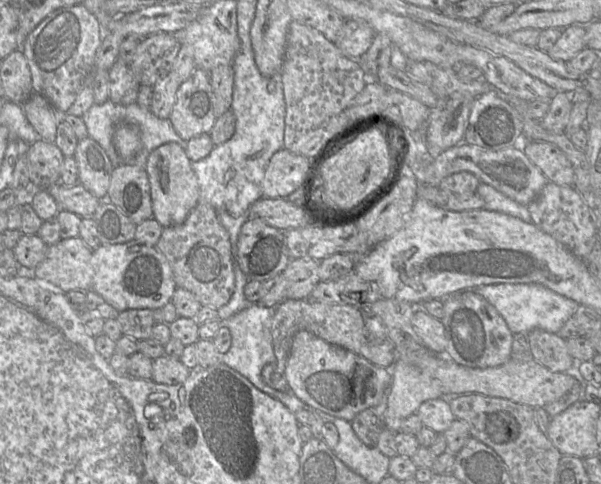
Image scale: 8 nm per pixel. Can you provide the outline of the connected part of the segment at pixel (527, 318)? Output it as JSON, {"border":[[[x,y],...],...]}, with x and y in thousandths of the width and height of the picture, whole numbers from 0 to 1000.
{"border":[[[830,585],[830,587],[815,587],[807,591],[795,591],[782,595],[774,601],[787,601],[792,607],[802,612],[809,618],[827,645],[840,661],[847,682],[852,690],[874,688],[877,690],[887,680],[902,680],[915,688],[927,688],[940,669],[940,665],[960,643],[965,632],[958,622],[947,618],[940,612],[927,607],[925,603],[905,593],[899,587],[889,585],[867,585],[867,587],[845,587],[845,585]]]}

